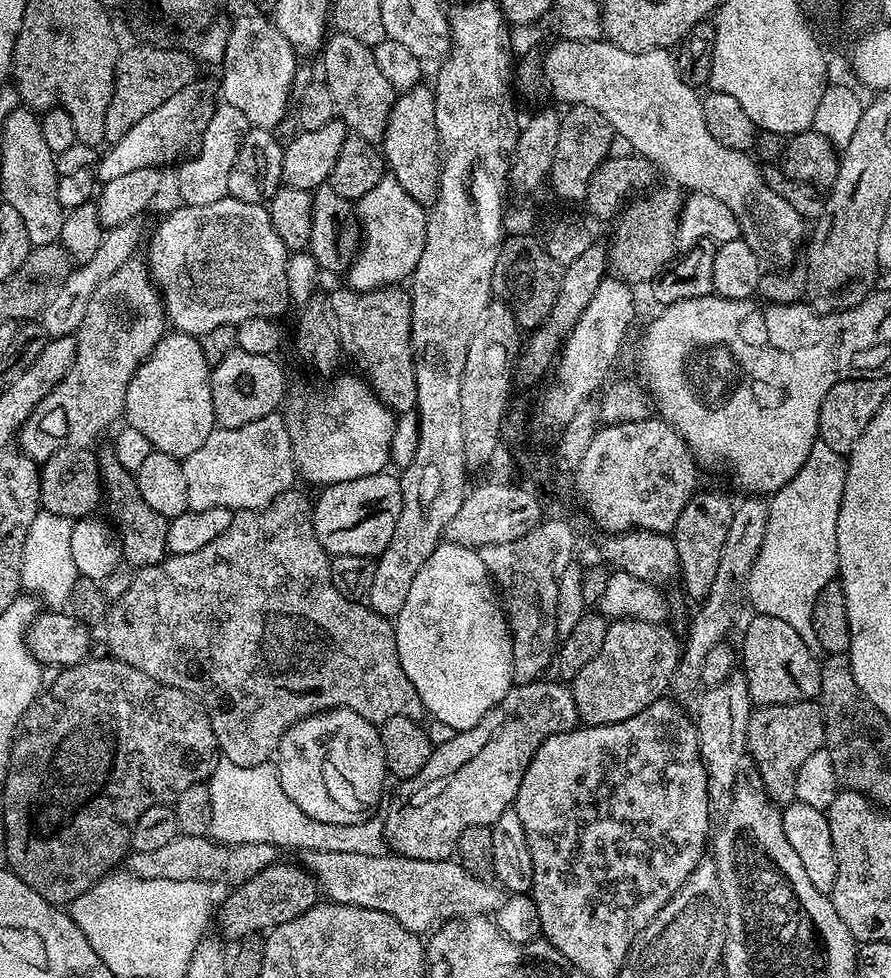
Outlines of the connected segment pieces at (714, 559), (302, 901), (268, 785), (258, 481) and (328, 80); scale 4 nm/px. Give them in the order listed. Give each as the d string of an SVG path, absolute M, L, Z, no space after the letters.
M700 490L693 493L675 523L672 537L679 554L680 583L682 582L685 592L696 600L695 602L702 602L708 596L714 579L717 578L719 559L726 544L733 510L733 501L730 502L724 493L718 490Z
M277 862L270 865L266 870L254 874L254 878L250 878L245 884L233 887L229 891L232 893L225 898L224 905L221 908L219 905L218 908L220 928L225 932L223 935L225 937L238 936L237 938L245 938L253 934L264 934L271 929L282 926L282 922L294 922L294 918L298 918L298 914L306 914L306 910L314 907L321 899L322 889L316 877L307 868L301 866L299 863L296 864Z
M223 758L217 759L216 768L212 772L211 776L206 781L206 797L210 802L210 806L216 804L216 820L210 818L208 832L216 828L216 834L213 840L217 836L224 836L224 844L233 844L235 840L241 840L243 844L270 844L277 850L283 850L283 848L300 848L301 853L317 852L318 850L326 850L327 852L333 852L334 854L366 854L367 856L383 856L386 852L386 841L384 838L384 816L380 814L373 814L368 819L358 822L357 824L339 824L338 822L318 822L318 818L310 818L310 814L306 814L295 804L291 798L286 794L286 790L282 790L282 782L280 781L280 773L271 763L259 764L258 766L238 766L234 762L225 760Z
M279 411L266 414L266 418L258 418L258 422L246 422L246 426L213 428L210 438L206 438L194 454L183 457L182 463L186 474L186 498L191 510L231 508L236 512L254 512L274 502L274 498L289 491L295 485L292 483L298 480L296 463L292 461L288 422Z
M336 32L325 39L323 56L322 82L334 98L339 119L344 121L349 133L373 142L383 141L397 93L390 86L390 82L386 82L382 70L378 70L378 62L374 62L372 48L358 42L358 38L350 38L350 34Z

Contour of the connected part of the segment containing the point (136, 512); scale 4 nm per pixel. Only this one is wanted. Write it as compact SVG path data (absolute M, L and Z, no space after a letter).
M108 450L102 456L102 479L106 489L107 503L112 503L112 516L116 519L119 539L122 541L122 556L136 570L160 564L168 552L168 521L169 517L158 514L158 510L150 510L142 494L138 494L136 477L118 462L115 451Z

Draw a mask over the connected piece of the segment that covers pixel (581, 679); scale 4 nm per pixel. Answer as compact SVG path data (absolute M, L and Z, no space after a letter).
M613 619L609 623L606 642L602 642L602 650L598 650L594 662L586 662L580 673L570 680L576 714L585 725L626 722L626 718L634 718L634 714L646 710L646 706L669 691L676 667L681 662L682 644L679 639L676 641L675 634L668 627L667 623L655 624L633 619Z

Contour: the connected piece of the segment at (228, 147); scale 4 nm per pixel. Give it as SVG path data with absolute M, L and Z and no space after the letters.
M223 102L217 104L204 133L201 136L199 133L200 149L196 153L193 151L187 157L189 160L176 172L176 192L181 196L181 201L190 206L210 206L210 202L218 202L228 195L230 170L234 166L234 158L238 158L238 150L250 127L246 114L242 114L238 106Z

